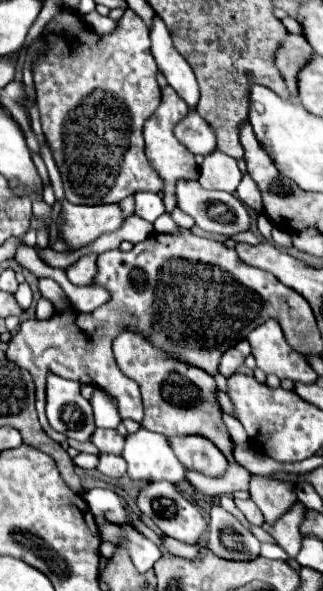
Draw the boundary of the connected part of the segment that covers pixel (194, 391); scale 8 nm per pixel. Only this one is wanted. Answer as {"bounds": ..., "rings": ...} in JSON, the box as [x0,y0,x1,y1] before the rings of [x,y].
{"bounds":[112,332,234,464],"rings":[[[131,332],[120,334],[112,344],[116,364],[122,374],[138,382],[144,400],[144,420],[142,426],[150,432],[162,432],[164,436],[204,436],[212,440],[224,456],[234,464],[232,456],[232,440],[220,418],[220,406],[216,402],[216,382],[214,378],[192,366],[176,360],[176,356],[168,356],[162,348]]]}

